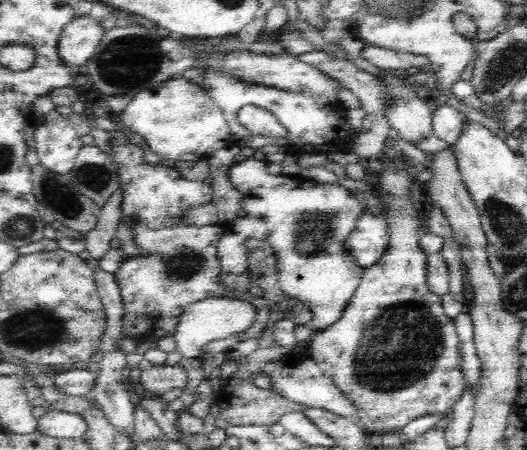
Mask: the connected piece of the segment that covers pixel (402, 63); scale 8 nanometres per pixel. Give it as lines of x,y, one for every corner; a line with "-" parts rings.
366,45
361,56
367,58
374,66
378,66
378,68
401,72
406,68
422,68
422,70
427,71
432,66
432,61
430,61
428,56
384,50
375,46

